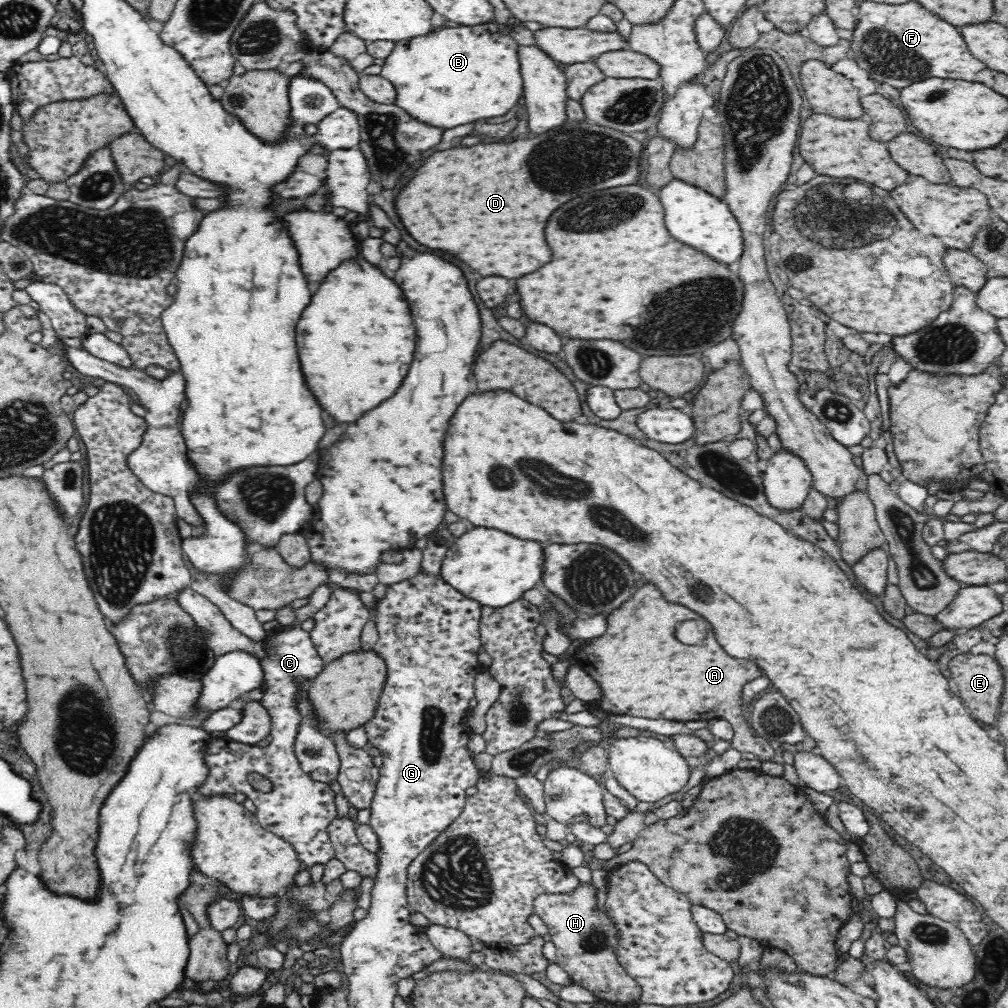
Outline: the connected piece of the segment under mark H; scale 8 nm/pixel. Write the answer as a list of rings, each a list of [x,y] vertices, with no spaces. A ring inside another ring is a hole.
[[[583,883],[570,894],[542,894],[534,901],[534,912],[544,920],[556,946],[556,960],[578,986],[592,991],[598,1001],[619,1006],[638,1003],[641,993],[637,982],[625,973],[616,958],[618,930],[605,912],[596,909],[596,893]]]

